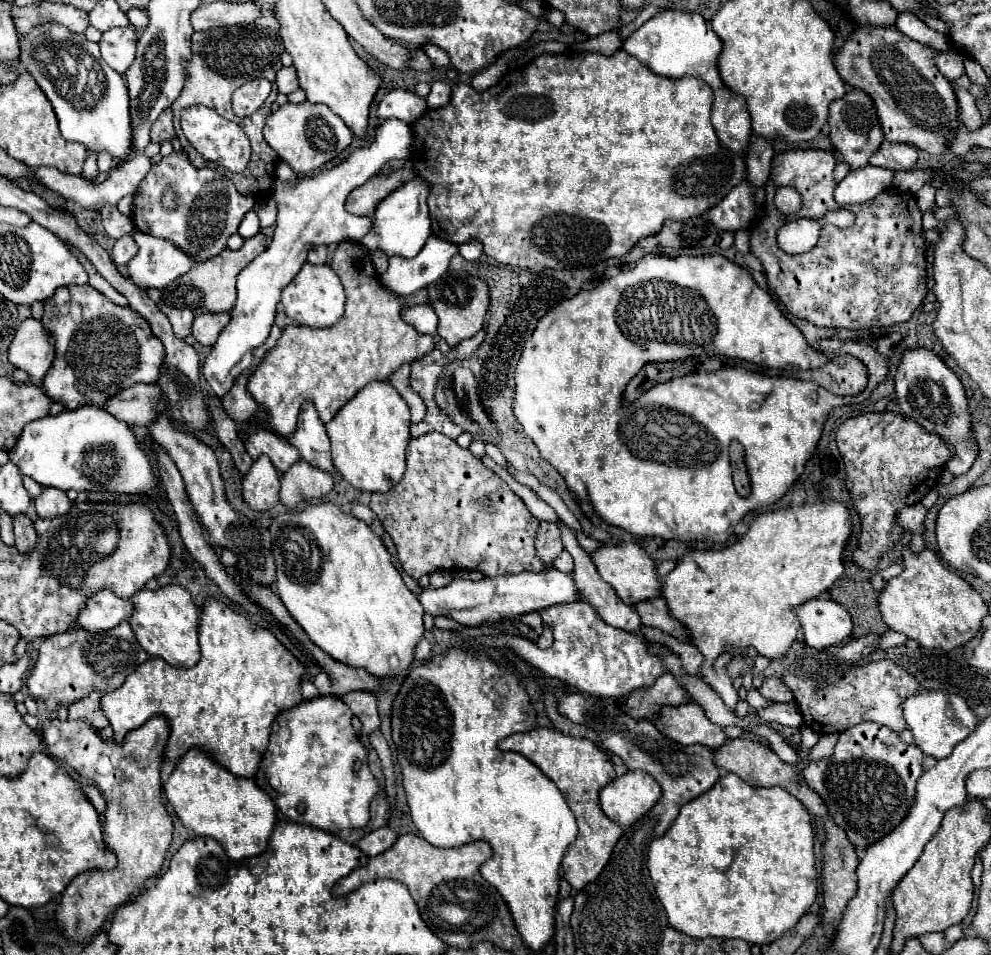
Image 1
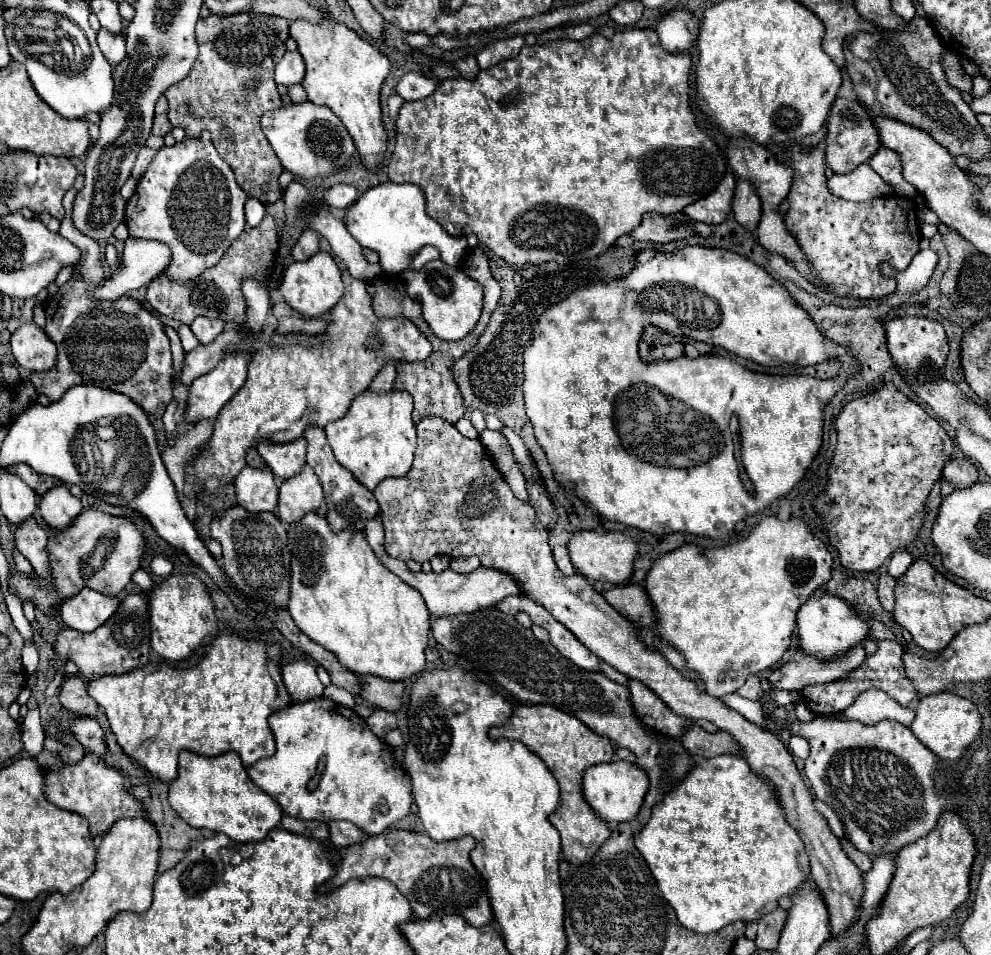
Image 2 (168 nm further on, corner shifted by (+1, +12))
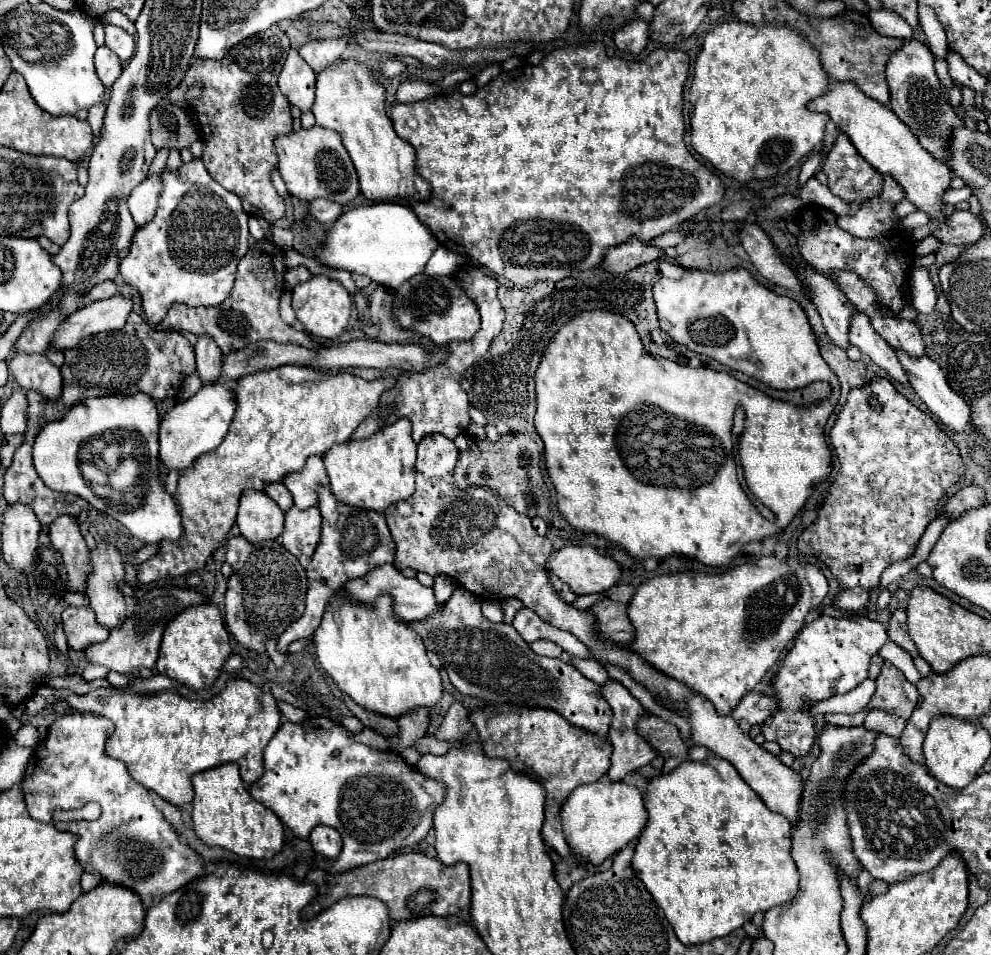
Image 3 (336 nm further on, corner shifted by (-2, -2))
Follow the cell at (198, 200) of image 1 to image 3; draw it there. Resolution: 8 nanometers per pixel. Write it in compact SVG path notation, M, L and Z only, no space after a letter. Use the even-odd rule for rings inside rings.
M195 158L191 164L183 164L179 172L163 172L163 196L159 196L155 220L135 232L131 252L121 260L119 274L125 284L139 290L145 320L149 324L159 324L175 302L187 306L217 306L227 300L235 282L237 264L247 250L247 212L241 208L241 200L215 182L203 162Z

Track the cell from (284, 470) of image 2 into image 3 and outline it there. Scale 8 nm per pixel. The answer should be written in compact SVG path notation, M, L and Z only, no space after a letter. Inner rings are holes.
M311 456L307 460L303 472L291 474L283 484L293 494L293 500L295 500L297 508L307 510L311 506L317 506L317 490L321 486L329 484L323 458L321 456Z

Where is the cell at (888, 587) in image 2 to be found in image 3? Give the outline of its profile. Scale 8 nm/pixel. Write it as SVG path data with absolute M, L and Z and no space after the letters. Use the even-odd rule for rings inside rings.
M899 608L899 610L895 610L895 612L891 614L889 626L887 626L887 636L889 636L889 640L893 640L897 646L901 646L903 650L907 650L913 658L919 656L915 642L913 642L911 636L907 634L907 614L905 614L905 610Z

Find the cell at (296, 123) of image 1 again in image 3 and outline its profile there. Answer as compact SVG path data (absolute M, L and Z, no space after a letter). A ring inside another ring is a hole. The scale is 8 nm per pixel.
M313 126L311 130L301 128L299 132L291 132L289 136L279 136L275 150L279 154L279 172L291 196L303 202L325 198L341 206L353 204L359 196L357 172L337 132L323 130L319 126Z

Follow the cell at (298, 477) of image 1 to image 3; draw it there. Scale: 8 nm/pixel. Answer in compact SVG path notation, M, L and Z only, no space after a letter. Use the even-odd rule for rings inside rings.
M291 508L289 512L285 512L285 530L281 534L281 544L297 558L311 558L317 544L319 544L319 536L321 536L321 514L317 508L309 508L309 510L299 510L299 508Z

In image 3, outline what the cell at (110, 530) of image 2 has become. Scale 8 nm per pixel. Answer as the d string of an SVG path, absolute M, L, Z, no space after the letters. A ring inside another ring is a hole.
M99 542L91 552L95 572L87 584L85 596L91 600L91 608L99 618L99 624L113 630L125 622L125 598L117 584L123 582L123 558L117 548L107 542Z

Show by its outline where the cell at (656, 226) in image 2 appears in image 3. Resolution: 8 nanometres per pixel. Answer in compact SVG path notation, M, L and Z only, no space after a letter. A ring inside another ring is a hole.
M629 238L627 242L623 242L615 248L607 248L601 268L611 274L623 274L641 264L649 264L649 262L661 258L661 252L663 250L651 248L649 242L639 242L635 238Z

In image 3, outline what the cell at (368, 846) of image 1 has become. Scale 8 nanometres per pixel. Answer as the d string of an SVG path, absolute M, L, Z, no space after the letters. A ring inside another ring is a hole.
M315 826L309 836L309 844L313 850L325 858L335 858L341 852L341 834L329 826Z

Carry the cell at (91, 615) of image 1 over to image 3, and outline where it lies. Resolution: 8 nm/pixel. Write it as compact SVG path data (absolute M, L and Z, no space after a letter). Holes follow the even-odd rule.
M67 606L61 614L61 624L67 636L69 648L77 652L83 652L91 644L103 642L109 636L109 630L97 624L95 612L91 608Z

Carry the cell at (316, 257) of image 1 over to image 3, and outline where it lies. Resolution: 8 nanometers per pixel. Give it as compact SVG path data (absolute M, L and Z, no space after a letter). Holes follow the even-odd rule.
M299 266L299 268L291 268L291 270L287 270L287 272L283 274L285 286L287 286L289 290L293 290L297 284L305 282L307 278L311 278L311 274L309 274L309 270L307 270L305 266Z

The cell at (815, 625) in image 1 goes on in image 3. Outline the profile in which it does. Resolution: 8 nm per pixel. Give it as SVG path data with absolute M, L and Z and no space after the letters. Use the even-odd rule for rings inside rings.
M857 614L843 618L819 616L811 624L803 626L779 672L771 680L779 710L759 724L763 738L767 742L777 742L781 750L791 752L795 758L809 754L817 738L815 720L809 712L813 702L857 688L867 678L871 656L875 656L887 640L889 638L881 622Z

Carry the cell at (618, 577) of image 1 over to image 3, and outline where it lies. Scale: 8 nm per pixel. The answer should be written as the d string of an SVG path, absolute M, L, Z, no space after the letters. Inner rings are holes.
M565 546L553 552L547 560L547 572L555 574L561 582L565 582L575 594L595 594L611 588L619 576L621 568L607 556L601 556L593 546Z

